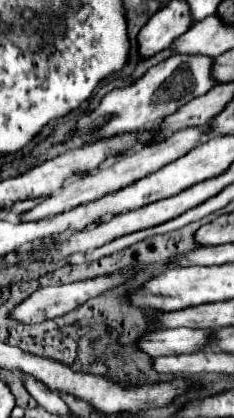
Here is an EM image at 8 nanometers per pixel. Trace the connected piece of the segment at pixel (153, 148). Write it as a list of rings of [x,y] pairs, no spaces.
[[[207,125],[185,127],[185,129],[181,129],[181,131],[175,131],[175,135],[171,135],[171,137],[165,139],[165,141],[153,143],[153,145],[149,145],[149,147],[141,147],[139,151],[133,151],[131,155],[125,155],[123,159],[117,159],[117,161],[113,161],[111,165],[101,167],[101,169],[97,169],[97,171],[91,173],[91,175],[85,175],[85,177],[79,177],[79,179],[71,179],[61,191],[57,191],[55,195],[43,199],[43,201],[41,201],[39,205],[35,205],[31,211],[19,215],[19,221],[39,221],[39,219],[55,217],[55,215],[59,215],[59,213],[63,213],[63,211],[75,209],[75,207],[79,207],[79,205],[85,205],[85,203],[91,203],[91,201],[95,201],[95,199],[101,199],[101,197],[105,197],[105,195],[109,195],[109,193],[115,193],[115,191],[119,191],[119,189],[131,185],[131,183],[135,183],[135,181],[139,181],[139,179],[143,179],[143,177],[147,177],[147,175],[159,171],[161,167],[173,163],[175,159],[187,155],[187,151],[195,149],[197,145],[201,145],[203,141],[207,141],[209,137],[211,137],[211,133],[207,131]]]

